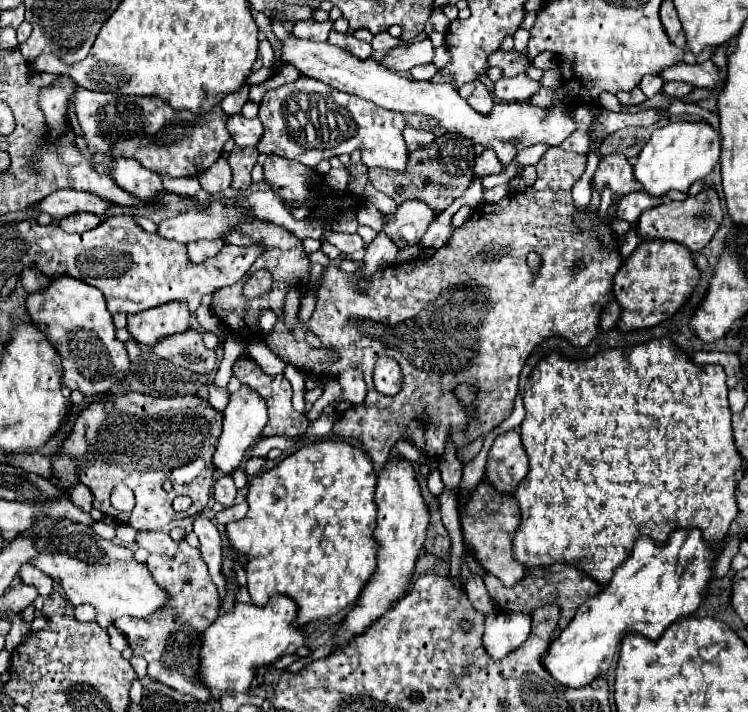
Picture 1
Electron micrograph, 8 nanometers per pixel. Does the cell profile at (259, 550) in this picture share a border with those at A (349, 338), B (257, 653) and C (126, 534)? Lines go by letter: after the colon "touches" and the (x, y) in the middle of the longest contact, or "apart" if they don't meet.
A: touches (369, 456)
B: touches (289, 599)
C: apart

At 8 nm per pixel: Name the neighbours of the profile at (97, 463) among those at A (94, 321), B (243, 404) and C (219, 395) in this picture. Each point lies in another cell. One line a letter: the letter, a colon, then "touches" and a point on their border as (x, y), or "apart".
A: touches (100, 396)
B: touches (217, 442)
C: touches (213, 407)

